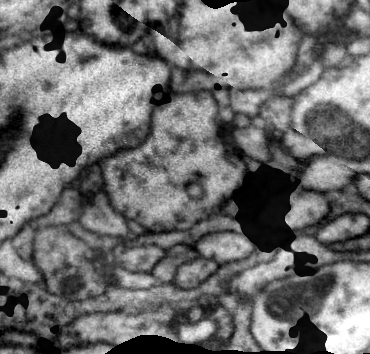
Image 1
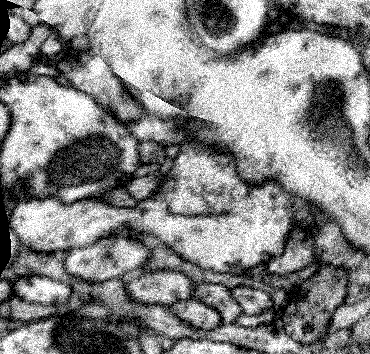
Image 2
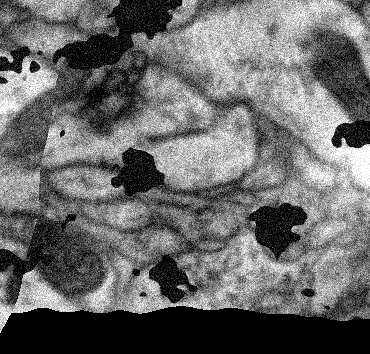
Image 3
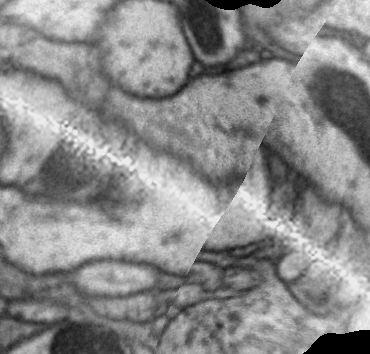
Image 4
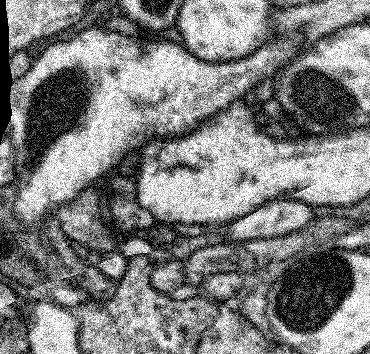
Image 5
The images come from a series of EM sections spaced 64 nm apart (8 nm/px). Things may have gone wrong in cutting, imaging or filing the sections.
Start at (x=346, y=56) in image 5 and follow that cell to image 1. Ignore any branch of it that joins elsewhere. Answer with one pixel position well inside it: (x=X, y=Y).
(x=358, y=119)

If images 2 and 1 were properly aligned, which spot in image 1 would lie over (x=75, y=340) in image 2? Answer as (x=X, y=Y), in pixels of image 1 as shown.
(x=319, y=282)

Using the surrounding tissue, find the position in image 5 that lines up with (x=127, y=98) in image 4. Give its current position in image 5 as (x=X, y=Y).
(x=251, y=60)

